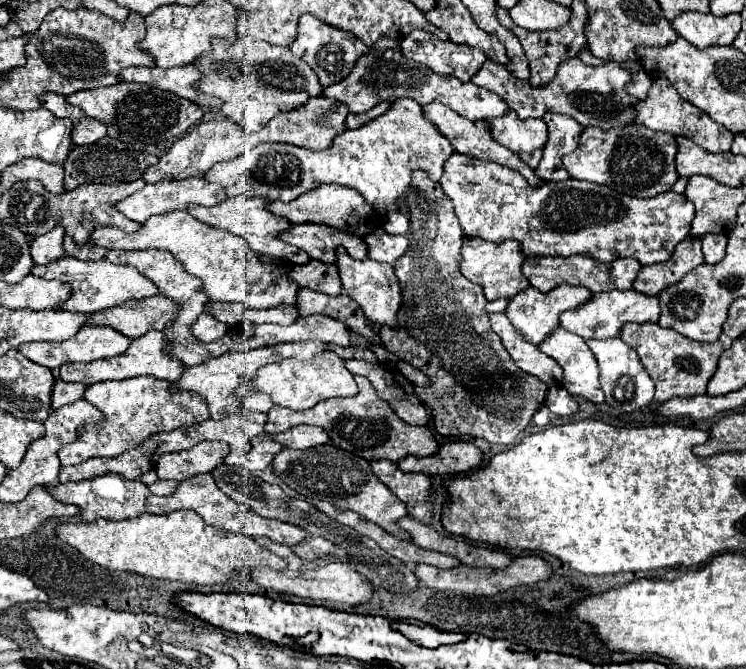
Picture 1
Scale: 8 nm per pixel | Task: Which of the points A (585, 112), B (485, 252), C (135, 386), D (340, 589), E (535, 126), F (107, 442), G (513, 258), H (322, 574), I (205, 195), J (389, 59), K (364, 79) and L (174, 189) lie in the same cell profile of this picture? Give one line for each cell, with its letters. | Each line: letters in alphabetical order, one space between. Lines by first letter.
A
B G
C F
D H
E
I L
J K

